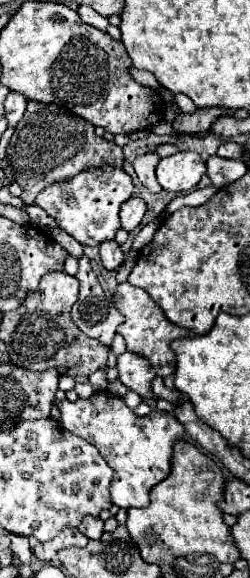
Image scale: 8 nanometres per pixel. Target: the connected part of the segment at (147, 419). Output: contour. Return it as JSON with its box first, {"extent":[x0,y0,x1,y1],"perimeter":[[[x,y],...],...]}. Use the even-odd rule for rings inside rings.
{"extent":[60,392,188,510],"perimeter":[[[96,392],[88,400],[64,400],[60,404],[60,412],[62,426],[94,444],[108,466],[114,470],[114,480],[110,484],[112,502],[126,510],[148,506],[150,490],[172,470],[174,444],[178,440],[188,440],[184,426],[174,414],[152,410],[148,416],[138,416],[132,412],[132,408],[126,406],[120,396],[114,396],[110,392]]]}

